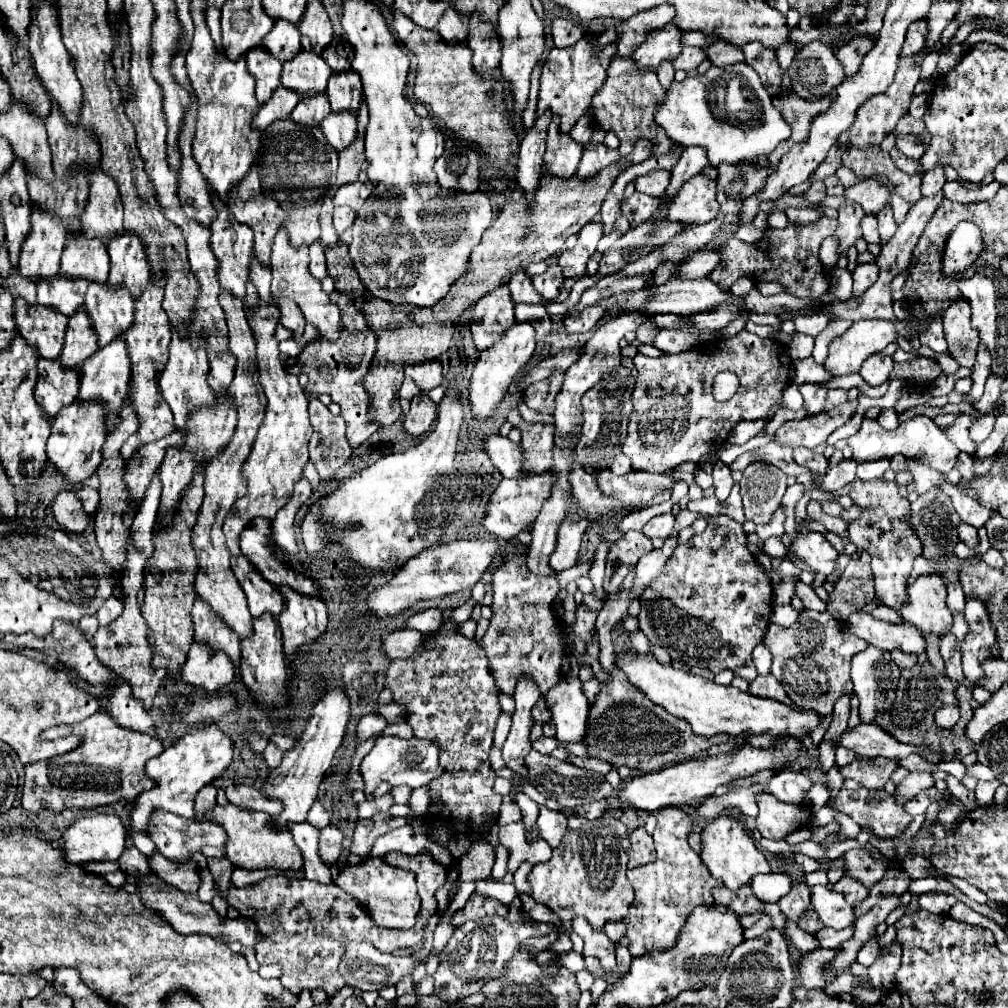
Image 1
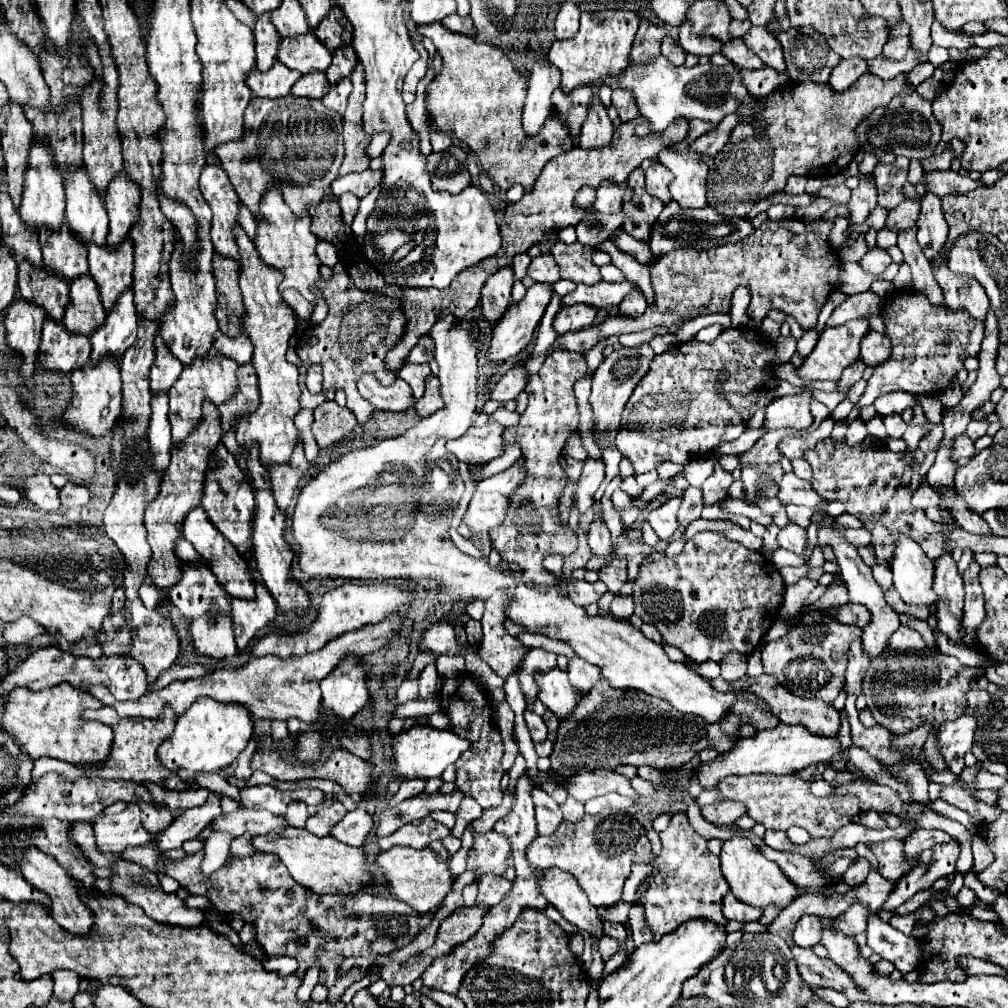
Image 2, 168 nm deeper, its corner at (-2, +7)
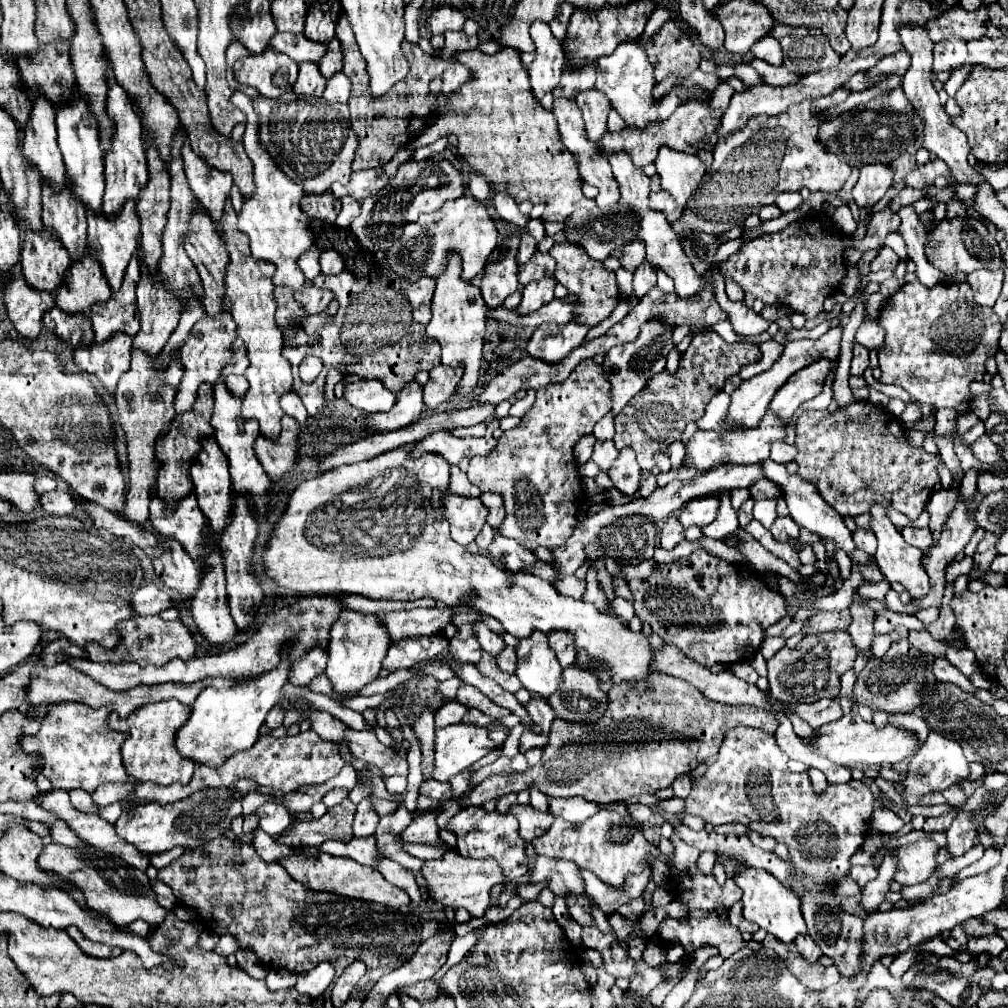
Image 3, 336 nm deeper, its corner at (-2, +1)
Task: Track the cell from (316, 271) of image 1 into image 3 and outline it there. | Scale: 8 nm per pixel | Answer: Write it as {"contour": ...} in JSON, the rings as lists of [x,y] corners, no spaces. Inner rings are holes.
{"contour":[[[322,251],[320,253],[320,267],[324,275],[334,275],[344,269],[344,261],[336,251]]]}

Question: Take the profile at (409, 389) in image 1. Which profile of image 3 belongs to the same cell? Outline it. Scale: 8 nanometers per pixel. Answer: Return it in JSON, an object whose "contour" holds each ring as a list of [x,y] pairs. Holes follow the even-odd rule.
{"contour":[[[368,379],[368,381],[354,381],[344,385],[344,399],[362,411],[380,413],[394,407],[396,393],[388,391],[382,381]]]}

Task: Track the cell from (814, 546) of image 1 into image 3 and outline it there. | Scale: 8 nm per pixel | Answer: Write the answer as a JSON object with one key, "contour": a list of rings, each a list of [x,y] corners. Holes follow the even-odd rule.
{"contour":[[[778,517],[770,529],[776,541],[794,547],[798,543],[798,525],[790,517]]]}

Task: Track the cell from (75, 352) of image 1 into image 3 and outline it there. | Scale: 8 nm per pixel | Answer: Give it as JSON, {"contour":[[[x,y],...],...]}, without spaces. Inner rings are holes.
{"contour":[[[86,253],[82,261],[74,261],[68,267],[62,287],[56,293],[56,305],[70,315],[88,315],[92,305],[106,303],[108,297],[112,297],[112,291],[106,285],[106,277],[102,277],[102,269]]]}

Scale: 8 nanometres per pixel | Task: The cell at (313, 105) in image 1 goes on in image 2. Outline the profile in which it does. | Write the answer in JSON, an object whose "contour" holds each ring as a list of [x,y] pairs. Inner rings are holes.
{"contour":[[[312,71],[310,75],[302,75],[292,87],[292,95],[310,99],[322,99],[326,91],[328,91],[328,79],[322,71]]]}

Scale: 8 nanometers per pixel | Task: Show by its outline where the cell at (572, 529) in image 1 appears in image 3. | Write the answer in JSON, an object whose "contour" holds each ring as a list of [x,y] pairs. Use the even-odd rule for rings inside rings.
{"contour":[[[596,441],[594,445],[594,453],[592,453],[592,461],[600,467],[600,471],[608,471],[612,467],[612,463],[616,461],[618,457],[618,449],[614,447],[612,441]]]}

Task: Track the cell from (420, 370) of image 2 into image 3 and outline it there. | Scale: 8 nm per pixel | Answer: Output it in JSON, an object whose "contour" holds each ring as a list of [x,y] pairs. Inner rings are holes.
{"contour":[[[408,381],[404,385],[404,389],[398,393],[396,405],[388,413],[374,413],[374,415],[370,415],[368,425],[376,427],[378,431],[404,427],[404,425],[412,423],[414,419],[418,419],[422,415],[422,411],[424,411],[422,385],[418,381]]]}

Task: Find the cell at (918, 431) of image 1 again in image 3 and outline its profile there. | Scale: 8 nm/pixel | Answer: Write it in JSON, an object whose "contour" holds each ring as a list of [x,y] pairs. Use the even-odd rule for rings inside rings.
{"contour":[[[982,435],[978,441],[974,441],[970,449],[972,449],[974,457],[984,465],[1000,461],[1000,447],[996,443],[992,443],[988,435]]]}

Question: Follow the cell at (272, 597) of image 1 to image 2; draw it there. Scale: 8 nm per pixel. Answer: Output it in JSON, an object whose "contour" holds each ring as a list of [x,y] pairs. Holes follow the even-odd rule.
{"contour":[[[196,507],[186,515],[182,523],[182,537],[194,545],[198,555],[206,561],[208,569],[216,575],[218,583],[230,597],[254,599],[254,583],[250,583],[250,575],[254,575],[254,571],[250,571],[250,563],[236,551],[236,547],[228,539],[224,539],[224,535],[210,523],[210,519],[206,519],[206,511],[202,511],[202,507]]]}

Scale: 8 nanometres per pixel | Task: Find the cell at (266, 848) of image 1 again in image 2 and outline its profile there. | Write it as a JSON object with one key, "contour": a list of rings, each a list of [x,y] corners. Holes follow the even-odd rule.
{"contour":[[[288,827],[280,841],[266,841],[264,837],[254,837],[256,851],[274,853],[288,867],[290,875],[314,893],[358,893],[372,885],[372,875],[366,865],[366,851],[360,847],[350,847],[334,837],[316,837],[306,829]]]}

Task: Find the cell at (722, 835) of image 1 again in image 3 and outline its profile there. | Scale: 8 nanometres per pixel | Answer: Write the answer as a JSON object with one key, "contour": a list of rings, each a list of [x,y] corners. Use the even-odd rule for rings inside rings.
{"contour":[[[738,865],[734,873],[734,881],[742,889],[742,903],[744,903],[744,919],[760,925],[774,937],[778,937],[784,943],[790,943],[796,939],[796,935],[806,933],[806,923],[800,913],[800,899],[796,893],[788,887],[784,887],[774,875],[766,873],[764,869],[754,869],[746,865]]]}

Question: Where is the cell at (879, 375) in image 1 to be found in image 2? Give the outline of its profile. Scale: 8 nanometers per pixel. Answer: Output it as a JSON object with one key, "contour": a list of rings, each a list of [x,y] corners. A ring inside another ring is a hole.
{"contour":[[[870,329],[860,343],[860,353],[862,353],[862,359],[866,365],[876,367],[878,363],[882,363],[886,359],[886,355],[890,355],[890,339],[886,339],[886,335]]]}

